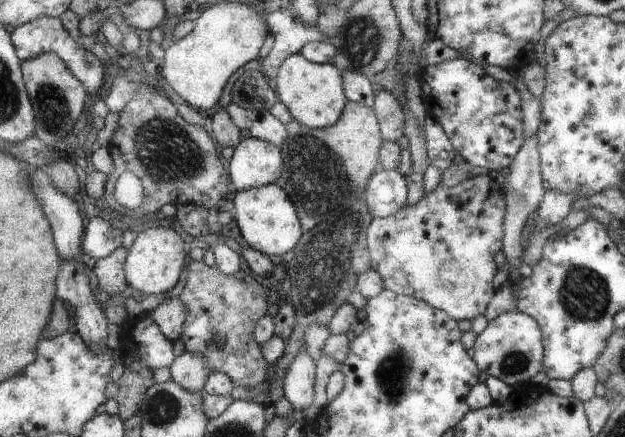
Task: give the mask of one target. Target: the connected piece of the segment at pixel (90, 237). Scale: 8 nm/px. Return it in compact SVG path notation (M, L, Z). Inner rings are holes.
M92 216L84 237L84 250L97 260L114 254L122 248L124 229L115 229L108 220Z

